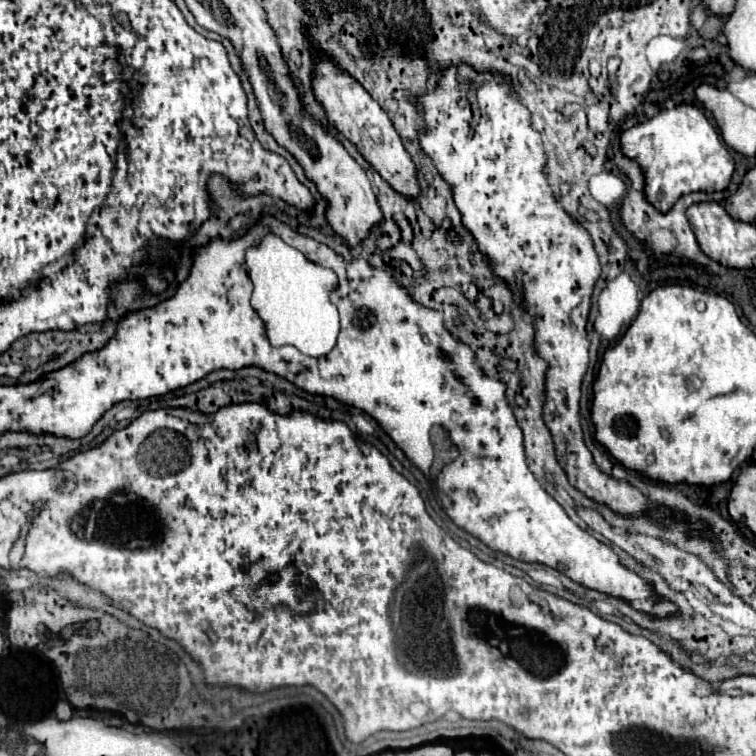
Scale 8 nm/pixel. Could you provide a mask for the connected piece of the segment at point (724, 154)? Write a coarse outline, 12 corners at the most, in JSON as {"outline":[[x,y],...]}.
{"outline":[[693,104],[625,130],[647,200],[725,190],[725,142]]}

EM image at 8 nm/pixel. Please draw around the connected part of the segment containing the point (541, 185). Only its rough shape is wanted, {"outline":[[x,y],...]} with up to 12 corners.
{"outline":[[437,70],[423,152],[535,326],[569,484],[621,518],[691,522],[583,442],[601,266],[497,74]]}

